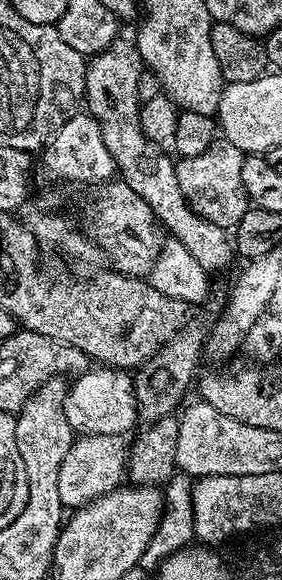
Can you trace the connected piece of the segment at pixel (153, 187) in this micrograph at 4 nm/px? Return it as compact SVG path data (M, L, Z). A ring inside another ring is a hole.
M119 38L113 44L107 44L101 52L89 57L86 66L85 111L93 116L94 121L100 126L104 146L108 150L108 154L112 154L121 179L125 180L128 186L132 186L132 190L136 190L136 194L140 194L140 198L144 198L144 202L148 202L148 206L152 206L152 214L157 218L163 229L173 239L179 240L184 248L188 250L188 254L192 254L192 258L196 258L196 262L200 262L200 266L204 266L207 274L215 274L214 272L220 271L221 268L228 267L230 259L235 259L236 249L227 229L208 222L200 214L194 212L190 203L184 198L184 190L180 190L180 182L176 178L176 170L174 169L175 161L173 159L169 160L166 157L167 153L151 142L144 134L144 130L140 126L140 114L138 113L140 101L136 94L136 86L140 82L140 74L143 71L144 65L138 53L137 43L130 41L129 44L125 38Z

